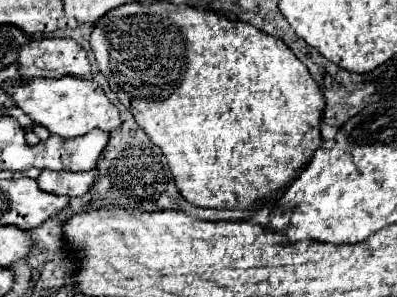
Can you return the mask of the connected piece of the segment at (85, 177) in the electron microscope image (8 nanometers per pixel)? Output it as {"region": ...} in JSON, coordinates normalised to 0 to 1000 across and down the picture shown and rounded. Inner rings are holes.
{"region":[[[103,572],[93,613],[98,640],[149,653],[149,660],[209,660],[239,613],[239,572],[219,579],[139,579],[139,572]]]}

